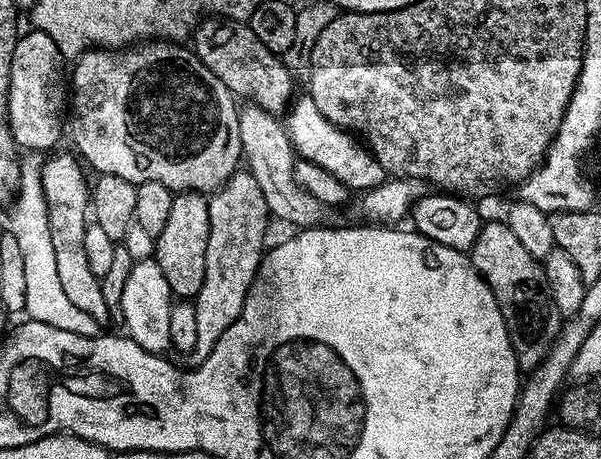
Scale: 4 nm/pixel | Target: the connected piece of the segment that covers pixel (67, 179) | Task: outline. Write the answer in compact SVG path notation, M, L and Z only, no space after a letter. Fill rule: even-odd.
M71 153L55 154L51 155L53 158L45 166L39 167L39 172L48 210L50 244L54 244L54 264L58 268L58 280L62 284L62 292L66 292L66 300L70 300L74 308L86 312L93 323L104 324L108 322L106 300L102 300L100 279L90 268L90 260L86 260L84 251L84 214L86 218L90 210L90 182L89 179L84 179L85 167Z

